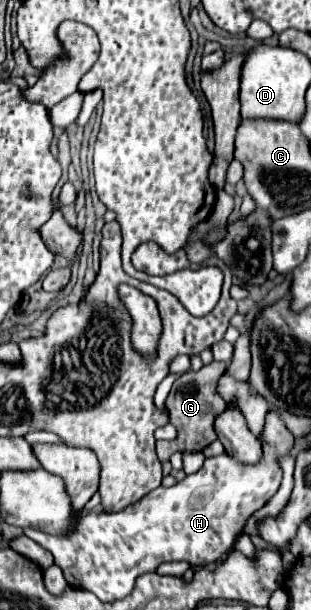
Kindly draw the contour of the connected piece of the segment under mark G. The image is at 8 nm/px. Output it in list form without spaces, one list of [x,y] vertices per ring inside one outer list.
[[[210,362],[206,366],[202,366],[198,372],[188,370],[180,380],[174,382],[168,398],[166,398],[166,408],[170,412],[170,422],[176,426],[178,436],[172,442],[158,442],[158,458],[162,462],[170,460],[170,456],[174,452],[200,452],[204,450],[208,444],[212,444],[216,440],[216,432],[214,432],[214,418],[226,410],[226,402],[222,400],[222,396],[218,396],[216,392],[216,382],[222,376],[222,372],[226,370],[224,362]]]

